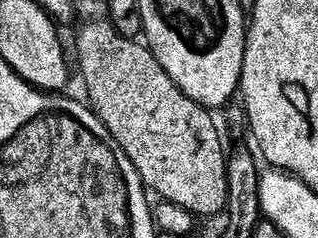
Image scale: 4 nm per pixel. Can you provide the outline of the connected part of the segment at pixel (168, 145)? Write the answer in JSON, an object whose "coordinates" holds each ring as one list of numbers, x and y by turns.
{"coordinates":[[109,21,92,22,78,34,78,66,82,69,82,78,86,81,88,105,98,119,108,128,110,135,124,148,128,160,142,177,143,187,147,191,155,190,163,202,180,204,190,214,199,219,210,218,227,209,228,180,226,164,228,152,222,148,222,138,218,135,218,126,207,107,193,102,184,91,160,68,160,60,150,51,150,47,137,39,124,37]]}

